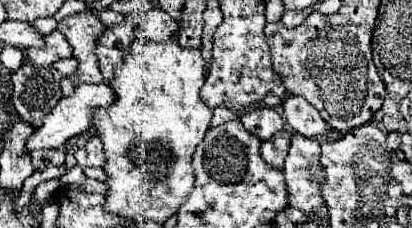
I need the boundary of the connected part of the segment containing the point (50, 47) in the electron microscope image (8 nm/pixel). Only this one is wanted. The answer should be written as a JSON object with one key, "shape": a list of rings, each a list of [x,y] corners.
{"shape":[[[53,30],[43,40],[45,40],[45,44],[41,48],[25,48],[23,50],[23,54],[29,58],[31,64],[49,68],[53,62],[57,62],[61,58],[71,58],[71,46],[59,30]]]}

